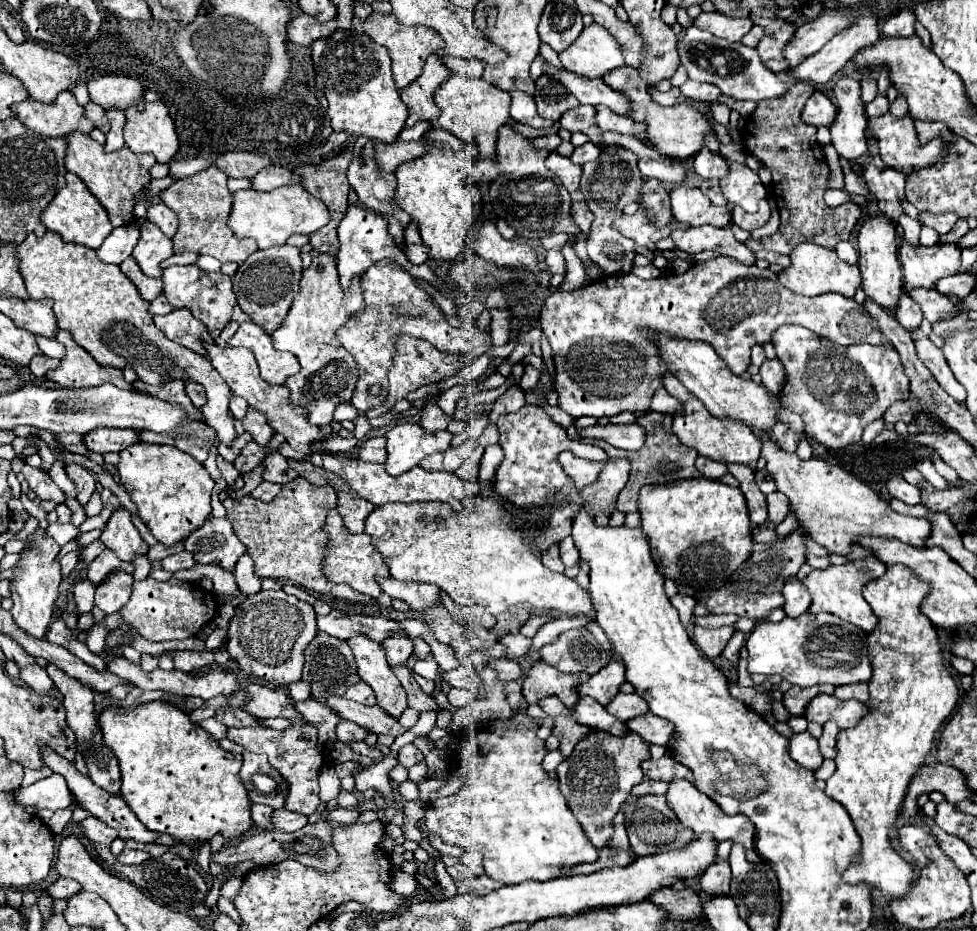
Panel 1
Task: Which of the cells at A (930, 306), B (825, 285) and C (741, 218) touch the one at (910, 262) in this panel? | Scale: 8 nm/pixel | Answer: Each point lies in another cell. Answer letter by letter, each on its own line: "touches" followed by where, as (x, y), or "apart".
A: touches (920, 288)
B: apart
C: apart

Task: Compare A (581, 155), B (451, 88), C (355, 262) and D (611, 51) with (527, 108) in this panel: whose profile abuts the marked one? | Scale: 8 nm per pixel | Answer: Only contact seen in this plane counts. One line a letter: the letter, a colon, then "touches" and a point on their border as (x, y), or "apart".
A: apart
B: touches (509, 106)
C: apart
D: apart

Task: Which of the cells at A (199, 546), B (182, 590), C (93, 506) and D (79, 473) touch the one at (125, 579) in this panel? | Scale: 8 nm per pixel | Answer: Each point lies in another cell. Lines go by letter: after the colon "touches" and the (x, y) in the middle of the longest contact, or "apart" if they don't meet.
A: apart
B: touches (131, 597)
C: apart
D: apart

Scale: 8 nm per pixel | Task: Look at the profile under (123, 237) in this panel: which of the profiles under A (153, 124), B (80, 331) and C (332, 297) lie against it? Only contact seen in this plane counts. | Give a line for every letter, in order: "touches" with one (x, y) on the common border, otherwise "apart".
A: apart
B: touches (104, 261)
C: apart

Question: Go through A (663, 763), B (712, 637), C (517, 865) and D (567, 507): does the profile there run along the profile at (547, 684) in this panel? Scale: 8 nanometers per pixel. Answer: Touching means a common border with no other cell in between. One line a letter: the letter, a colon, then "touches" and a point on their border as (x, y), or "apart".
A: apart
B: apart
C: touches (523, 695)
D: apart

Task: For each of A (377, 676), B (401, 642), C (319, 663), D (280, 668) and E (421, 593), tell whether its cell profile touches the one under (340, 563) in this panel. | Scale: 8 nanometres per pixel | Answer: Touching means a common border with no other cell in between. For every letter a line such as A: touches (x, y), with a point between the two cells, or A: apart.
A: apart
B: apart
C: apart
D: apart
E: touches (378, 582)

